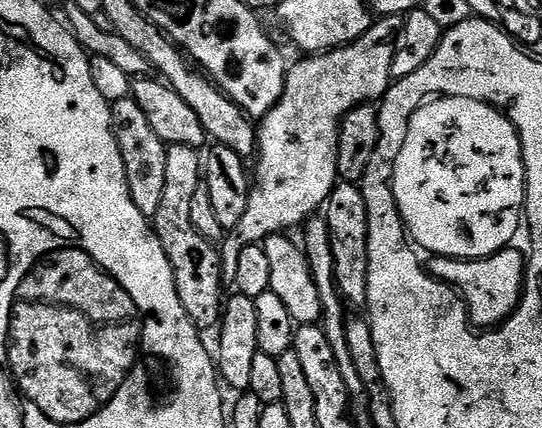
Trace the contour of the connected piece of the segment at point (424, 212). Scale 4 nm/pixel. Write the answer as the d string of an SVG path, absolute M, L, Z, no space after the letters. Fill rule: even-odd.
M438 96L421 106L407 127L403 151L393 164L393 194L412 244L429 255L489 258L517 225L521 202L521 136L508 117L479 99Z

